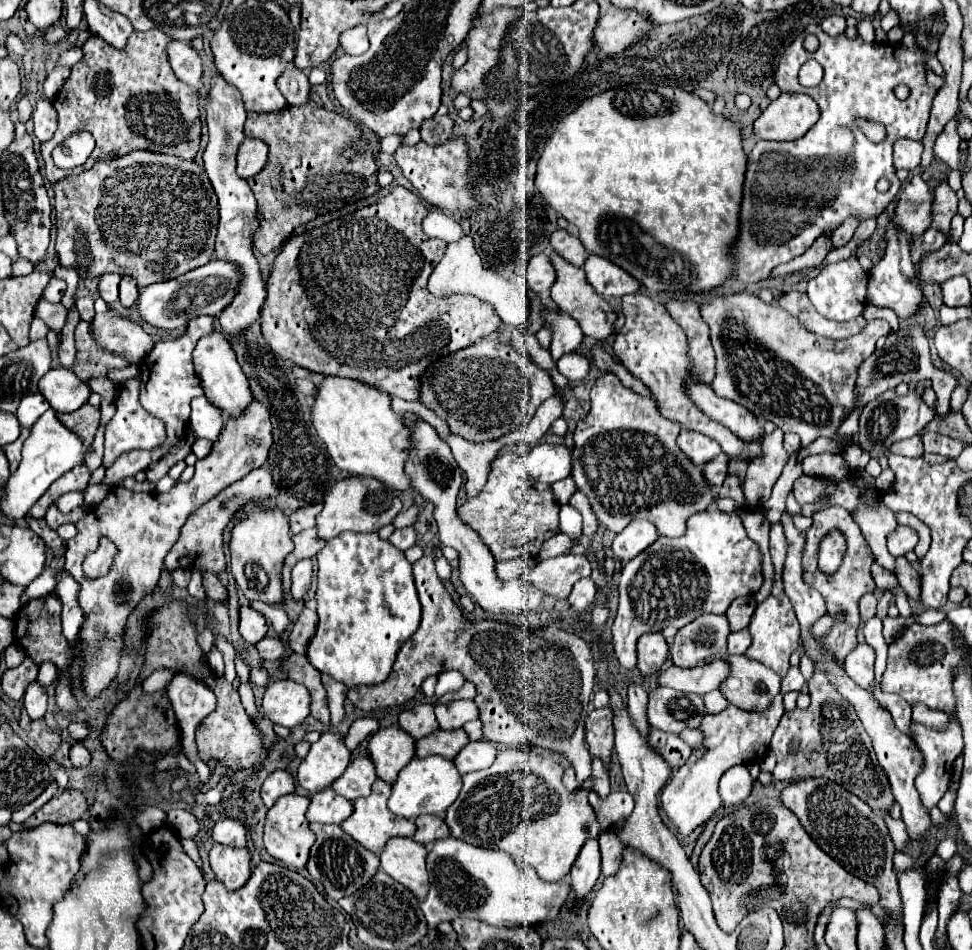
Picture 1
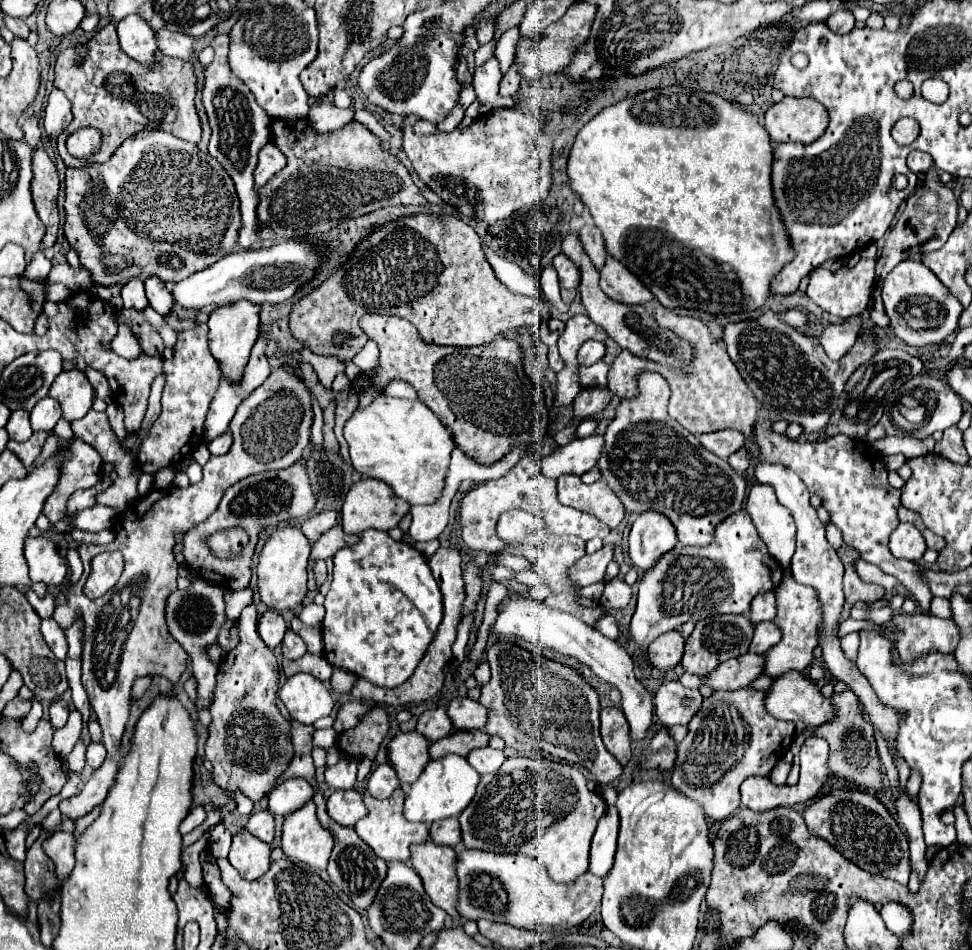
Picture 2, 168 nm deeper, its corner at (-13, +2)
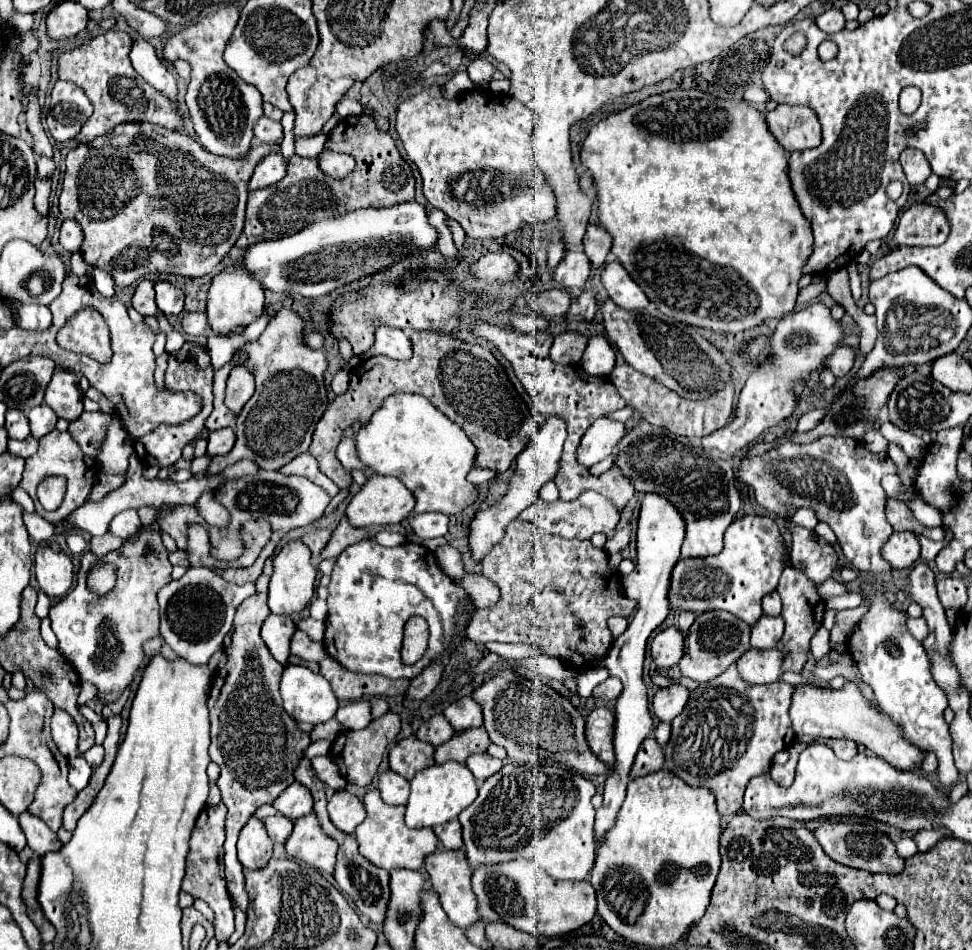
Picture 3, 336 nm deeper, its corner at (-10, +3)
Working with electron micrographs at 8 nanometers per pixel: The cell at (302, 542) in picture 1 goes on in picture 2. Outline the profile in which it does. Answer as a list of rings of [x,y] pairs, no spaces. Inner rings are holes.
[[[334,526],[332,530],[324,532],[316,544],[312,544],[312,552],[310,552],[310,558],[312,560],[326,560],[326,558],[332,558],[340,548],[346,546],[346,534],[342,532],[342,526]]]

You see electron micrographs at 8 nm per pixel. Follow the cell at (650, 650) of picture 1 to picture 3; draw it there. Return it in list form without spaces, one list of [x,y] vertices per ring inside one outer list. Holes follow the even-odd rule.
[[[667,627],[659,631],[651,643],[651,657],[661,669],[669,669],[681,661],[685,643],[677,627]]]

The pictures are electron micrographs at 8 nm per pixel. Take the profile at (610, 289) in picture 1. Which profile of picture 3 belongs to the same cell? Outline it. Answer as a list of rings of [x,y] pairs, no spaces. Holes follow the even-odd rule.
[[[619,261],[605,265],[605,269],[601,273],[601,281],[603,281],[611,301],[615,305],[619,305],[621,309],[639,311],[649,305],[649,299],[645,297],[641,287],[629,277],[629,273],[625,271],[625,267]]]

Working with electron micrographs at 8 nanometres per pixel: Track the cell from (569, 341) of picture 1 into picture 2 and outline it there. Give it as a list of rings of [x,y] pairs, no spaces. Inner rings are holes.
[[[586,340],[580,350],[578,350],[578,362],[588,366],[588,364],[596,364],[602,356],[606,354],[606,346],[602,342],[596,340]]]

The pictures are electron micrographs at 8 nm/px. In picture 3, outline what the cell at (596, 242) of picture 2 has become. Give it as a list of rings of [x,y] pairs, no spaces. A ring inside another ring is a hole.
[[[599,225],[587,227],[583,245],[585,245],[585,253],[591,259],[593,267],[601,267],[605,263],[605,257],[611,251],[611,241],[613,241],[611,235],[603,227],[599,227]]]

